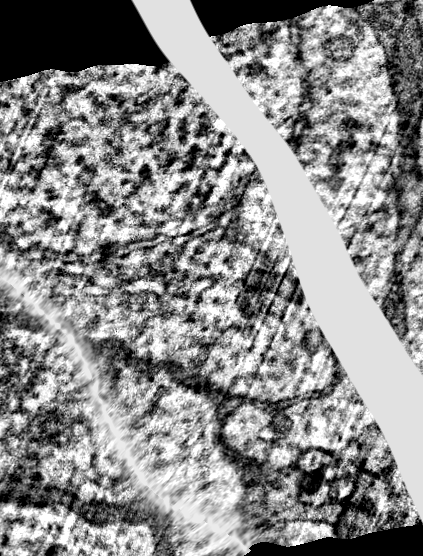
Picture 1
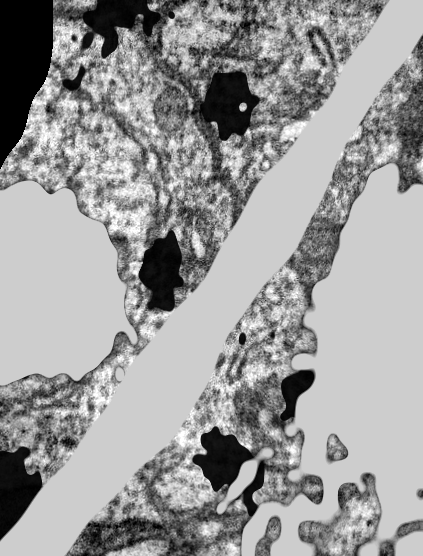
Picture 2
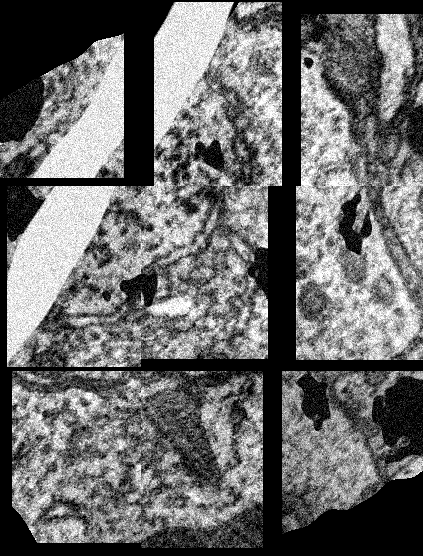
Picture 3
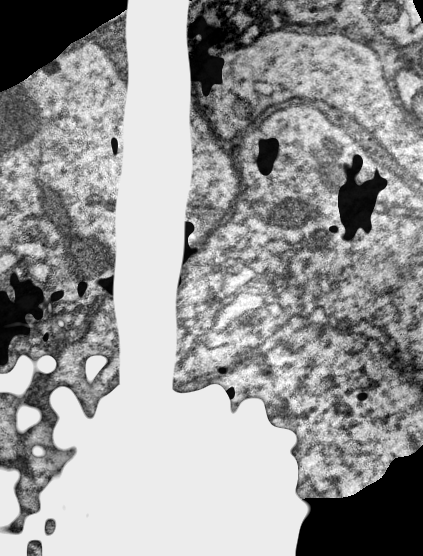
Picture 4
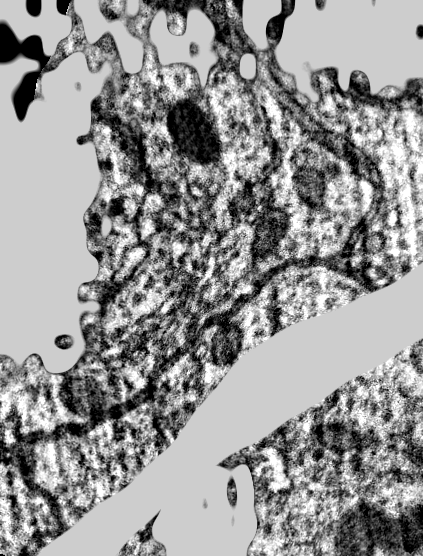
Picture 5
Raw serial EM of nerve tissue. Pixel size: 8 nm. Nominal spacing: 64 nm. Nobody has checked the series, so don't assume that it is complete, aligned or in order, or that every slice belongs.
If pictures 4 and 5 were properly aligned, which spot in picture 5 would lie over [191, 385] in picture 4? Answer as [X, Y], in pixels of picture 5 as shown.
[106, 320]

